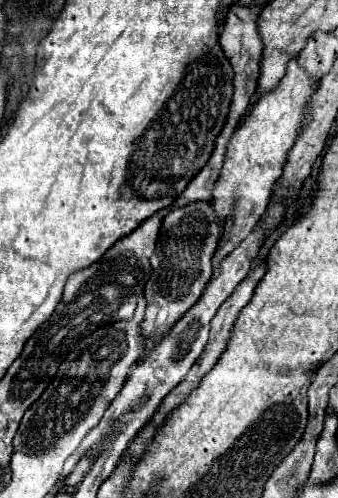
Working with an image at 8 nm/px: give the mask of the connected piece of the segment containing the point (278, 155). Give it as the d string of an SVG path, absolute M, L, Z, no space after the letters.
M297 59L289 61L287 75L281 79L279 87L267 95L261 97L261 101L255 105L247 121L233 133L231 141L227 143L227 155L223 169L219 173L219 179L215 181L211 207L215 209L215 215L219 217L221 225L225 225L227 219L231 219L231 229L227 231L225 243L219 245L215 257L211 259L213 269L219 267L219 263L253 231L253 227L261 221L263 211L269 205L273 185L283 173L283 165L287 159L287 151L297 139L301 113L305 105L309 103L311 95L315 93L315 85L309 81L305 71L297 65Z

